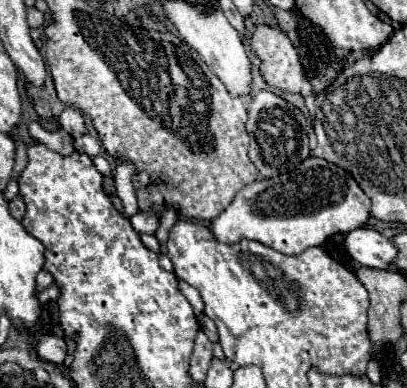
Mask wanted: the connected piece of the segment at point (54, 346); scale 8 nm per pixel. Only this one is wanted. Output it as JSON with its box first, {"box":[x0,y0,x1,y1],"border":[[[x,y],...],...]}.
{"box":[36,334,66,364],"border":[[[44,334],[38,340],[36,352],[46,362],[62,364],[62,358],[66,356],[66,342],[64,342],[64,338],[58,338],[58,336],[52,336],[52,334]]]}

